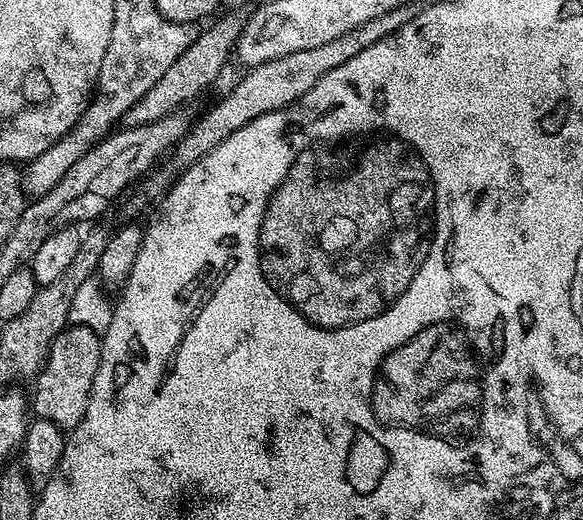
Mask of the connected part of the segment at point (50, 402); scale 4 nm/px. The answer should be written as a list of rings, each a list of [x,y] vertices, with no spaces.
[[[66,326],[49,346],[49,356],[41,368],[31,391],[31,411],[36,418],[46,419],[63,429],[72,429],[83,421],[95,373],[99,373],[101,360],[101,335],[90,327]]]

